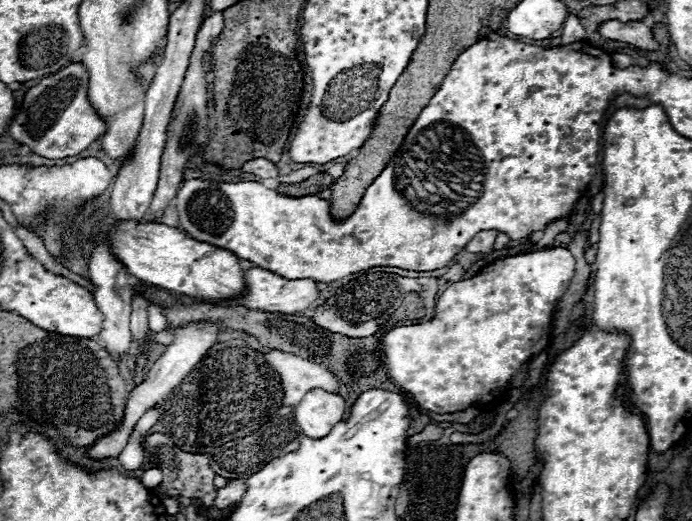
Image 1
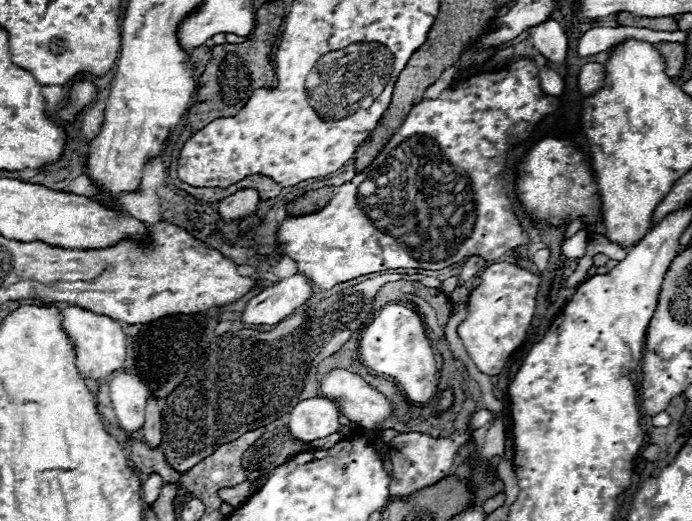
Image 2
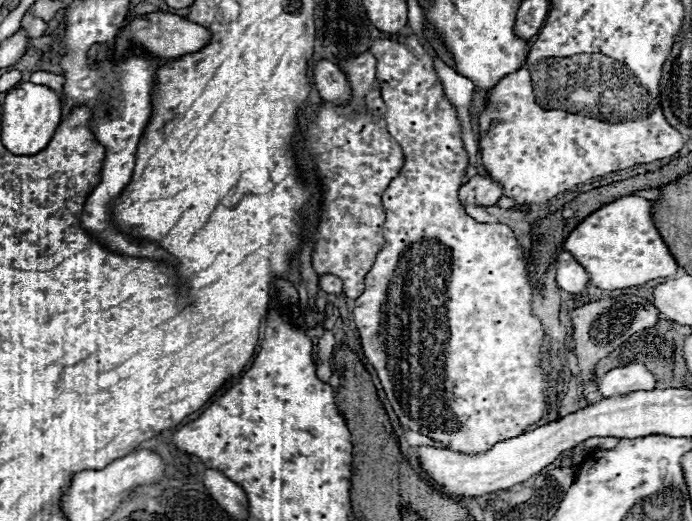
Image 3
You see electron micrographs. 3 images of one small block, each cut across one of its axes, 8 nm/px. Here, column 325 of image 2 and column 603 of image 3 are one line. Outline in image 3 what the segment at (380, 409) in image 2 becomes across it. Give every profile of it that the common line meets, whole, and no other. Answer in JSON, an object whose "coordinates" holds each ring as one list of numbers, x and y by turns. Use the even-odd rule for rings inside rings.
{"coordinates":[[628,364,606,372,600,380,600,392,610,398,616,394,628,394,632,390,654,390,656,376,644,364]]}

